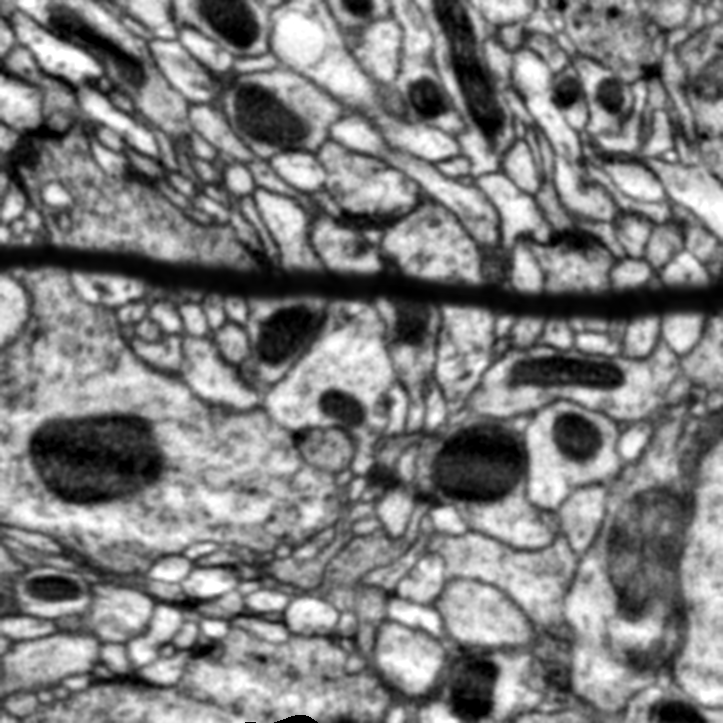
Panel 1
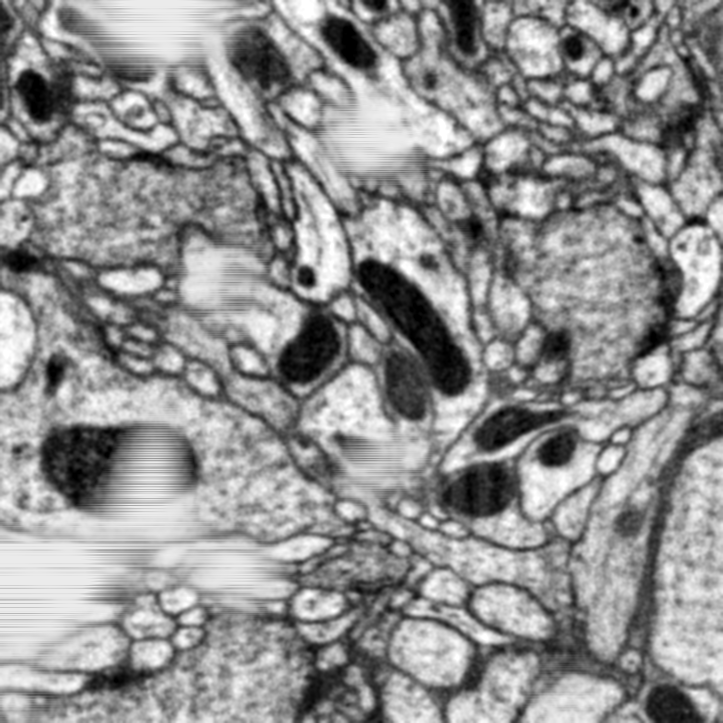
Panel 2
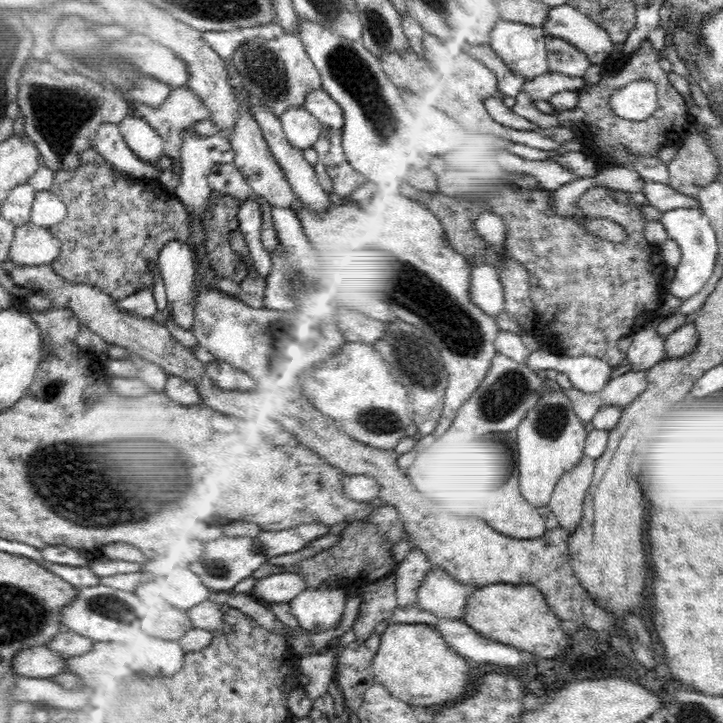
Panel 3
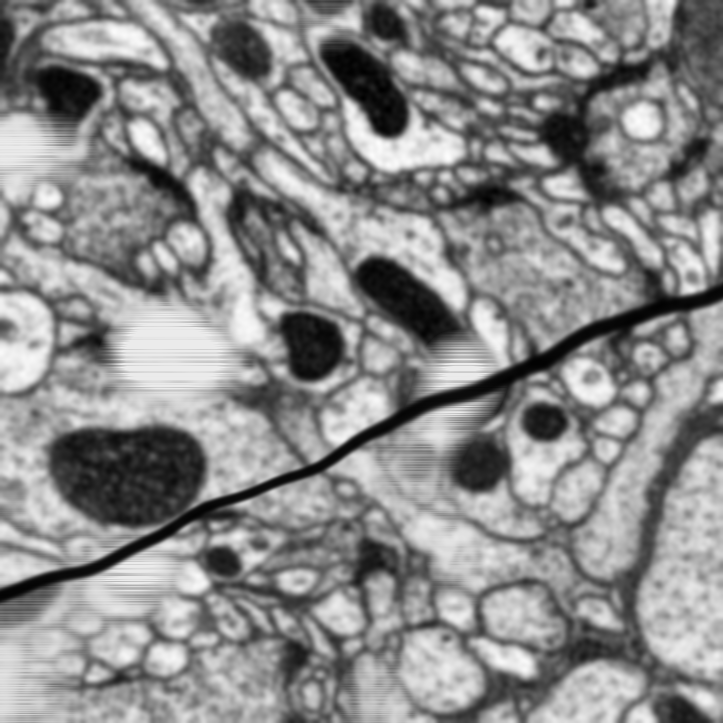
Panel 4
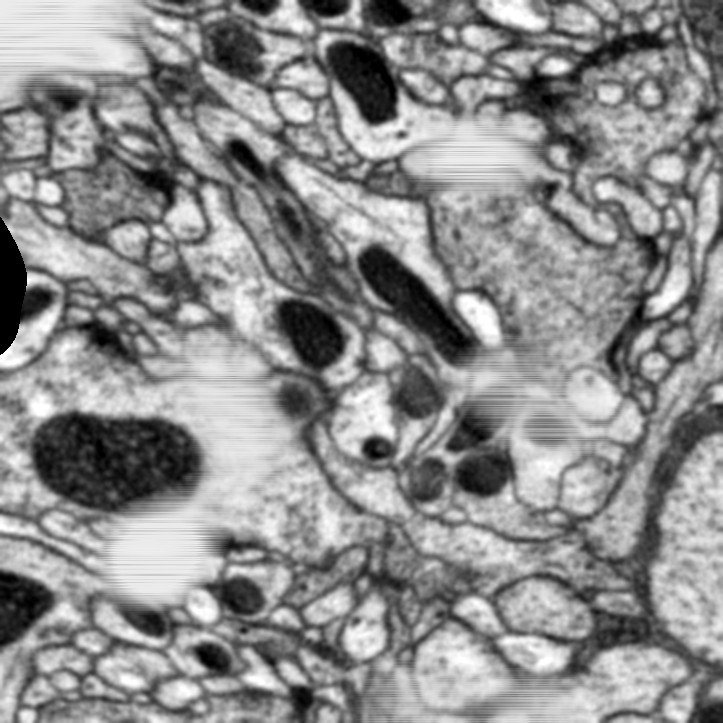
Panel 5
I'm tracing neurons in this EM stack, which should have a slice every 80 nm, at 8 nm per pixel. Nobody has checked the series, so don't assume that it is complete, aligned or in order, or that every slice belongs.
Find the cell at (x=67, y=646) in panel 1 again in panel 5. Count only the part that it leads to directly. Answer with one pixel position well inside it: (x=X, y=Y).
(x=131, y=669)

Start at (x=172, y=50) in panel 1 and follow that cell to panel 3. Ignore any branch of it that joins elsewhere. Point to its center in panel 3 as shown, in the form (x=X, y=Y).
(x=151, y=59)

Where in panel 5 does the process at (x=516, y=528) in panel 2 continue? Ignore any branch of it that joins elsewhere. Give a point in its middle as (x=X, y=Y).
(x=484, y=481)

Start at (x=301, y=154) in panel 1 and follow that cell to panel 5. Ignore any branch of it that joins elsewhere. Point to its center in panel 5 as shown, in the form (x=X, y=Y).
(x=298, y=110)

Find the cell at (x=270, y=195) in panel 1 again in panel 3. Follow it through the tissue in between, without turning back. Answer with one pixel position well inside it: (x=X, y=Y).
(x=298, y=262)

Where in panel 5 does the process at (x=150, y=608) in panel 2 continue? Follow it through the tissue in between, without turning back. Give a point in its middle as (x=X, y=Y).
(x=199, y=652)

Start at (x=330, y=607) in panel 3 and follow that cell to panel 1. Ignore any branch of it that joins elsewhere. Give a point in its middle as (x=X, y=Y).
(x=306, y=616)

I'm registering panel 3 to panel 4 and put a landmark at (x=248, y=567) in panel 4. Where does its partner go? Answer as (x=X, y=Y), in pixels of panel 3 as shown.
(x=246, y=573)

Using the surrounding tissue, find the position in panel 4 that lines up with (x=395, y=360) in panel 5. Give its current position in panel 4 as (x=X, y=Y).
(x=397, y=369)

